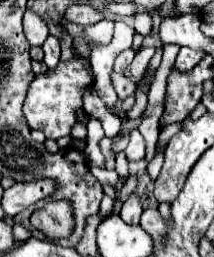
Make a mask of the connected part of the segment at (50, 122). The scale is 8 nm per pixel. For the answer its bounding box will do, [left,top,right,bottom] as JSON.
[23,20,113,140]

